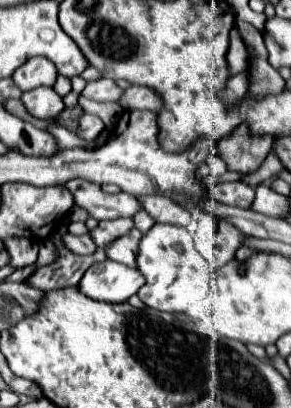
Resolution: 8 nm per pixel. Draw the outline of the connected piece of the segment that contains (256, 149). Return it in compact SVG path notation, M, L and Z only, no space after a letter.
M241 124L229 138L223 138L219 142L217 152L219 152L219 158L227 164L227 170L251 174L267 158L271 144L273 144L273 138L269 136L251 138L247 134L247 126Z

